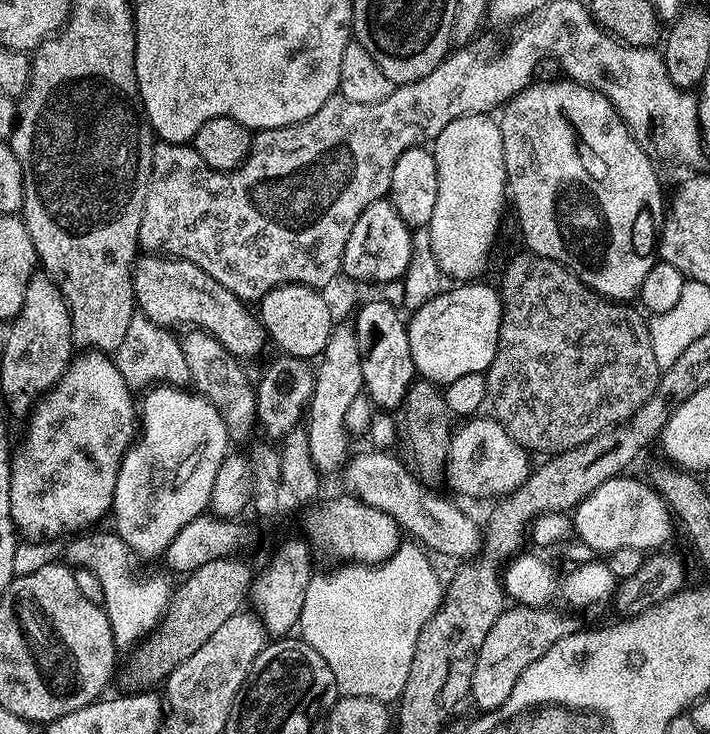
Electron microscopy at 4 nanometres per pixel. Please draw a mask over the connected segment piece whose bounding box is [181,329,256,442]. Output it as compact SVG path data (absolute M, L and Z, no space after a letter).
M200 329L187 332L189 333L181 339L181 346L193 389L208 399L222 414L231 441L244 439L256 426L255 389L251 386L250 380L248 384L239 361L212 335Z

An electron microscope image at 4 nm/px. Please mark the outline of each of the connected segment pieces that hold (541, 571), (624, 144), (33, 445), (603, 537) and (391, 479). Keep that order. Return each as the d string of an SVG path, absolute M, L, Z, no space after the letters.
M517 554L507 561L503 569L502 579L504 581L504 591L509 601L525 608L546 608L553 602L552 599L561 592L570 603L576 608L592 608L595 604L604 604L613 599L618 587L618 576L607 563L584 564L581 568L576 568L564 580L564 585L560 588L560 580L556 577L556 572L540 556L524 556Z
M559 78L553 84L539 84L533 82L521 90L517 96L503 105L498 116L500 133L502 134L502 150L504 151L504 165L506 166L506 178L508 179L507 195L510 204L516 207L516 216L520 219L520 230L524 234L524 244L529 253L542 258L550 258L561 264L563 268L569 268L576 277L583 282L590 291L597 292L605 300L613 302L632 302L644 291L646 274L650 274L654 263L644 252L636 249L636 223L640 220L644 208L657 222L663 221L666 216L666 204L664 208L664 196L660 193L660 180L656 177L656 168L652 165L653 157L646 151L645 145L639 144L632 137L632 132L624 125L624 119L616 113L614 106L601 92L595 92L587 88L585 84L578 84L575 80Z
M84 350L73 359L72 363L62 374L62 378L56 383L56 387L45 392L36 401L36 407L30 413L32 429L28 432L28 445L11 453L12 473L10 474L10 514L12 515L12 525L16 527L17 533L28 540L52 540L55 536L71 537L73 534L83 533L91 529L105 515L106 517L112 510L112 499L114 498L114 486L118 478L118 470L126 450L132 445L133 440L138 435L138 404L132 401L134 392L128 388L126 381L119 373L118 366L115 365L113 357L107 352L95 350Z
M631 475L615 476L613 480L602 482L594 494L590 494L571 513L572 527L575 535L580 536L580 540L588 548L593 548L596 552L606 552L606 554L620 553L624 548L640 551L643 554L651 553L653 550L660 550L672 536L672 524L674 517L663 497L655 488L644 484L640 480L631 480Z
M367 450L351 457L346 465L348 472L348 488L355 499L362 501L366 506L374 506L374 510L382 510L382 514L390 514L394 522L405 533L408 532L416 540L421 540L428 548L433 548L440 556L453 556L456 562L463 561L465 558L472 558L477 555L476 551L482 548L482 528L478 523L475 524L462 509L456 504L451 504L444 496L439 496L439 491L421 484L419 476L411 467L408 468L399 460L392 456L388 450Z

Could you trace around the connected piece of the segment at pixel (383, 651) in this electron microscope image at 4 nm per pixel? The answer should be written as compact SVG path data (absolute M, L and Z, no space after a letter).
M397 554L390 561L396 580L363 580L360 577L361 565L344 562L336 573L313 575L310 586L306 586L306 602L302 602L298 625L299 635L304 643L322 654L322 662L330 666L336 687L343 695L369 696L385 702L399 701L406 680L410 678L410 664L414 662L418 636L444 600L446 584L443 579L440 581L439 574L428 564L408 564L404 568L402 556Z

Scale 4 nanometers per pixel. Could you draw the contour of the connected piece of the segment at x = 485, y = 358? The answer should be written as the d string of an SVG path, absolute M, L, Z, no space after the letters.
M464 282L459 286L452 286L452 289L449 287L447 290L442 290L437 296L430 298L430 302L426 302L407 317L410 358L414 362L419 379L443 386L454 382L454 378L462 378L462 374L487 373L489 366L494 362L494 354L498 348L504 303L500 301L499 291L493 285L491 288L484 283Z

